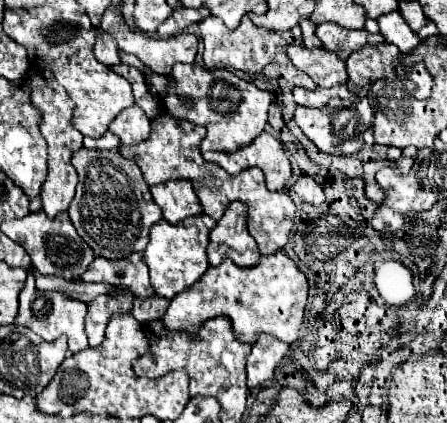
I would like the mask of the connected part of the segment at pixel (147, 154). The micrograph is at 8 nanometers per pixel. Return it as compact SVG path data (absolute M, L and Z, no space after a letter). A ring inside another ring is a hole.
M165 112L159 116L151 118L151 134L147 140L135 144L135 146L125 146L119 144L117 150L121 152L123 158L133 160L141 172L143 178L149 186L161 184L165 180L189 180L193 184L195 194L199 196L199 204L203 206L203 214L219 220L225 212L225 204L233 200L241 200L249 206L249 232L253 240L257 242L257 248L261 254L273 254L279 252L287 240L289 232L293 226L293 216L295 216L295 204L289 198L289 194L281 192L271 192L265 186L265 176L259 168L247 168L237 176L227 174L221 166L203 160L199 144L205 138L205 128L197 126L189 120L173 118Z

